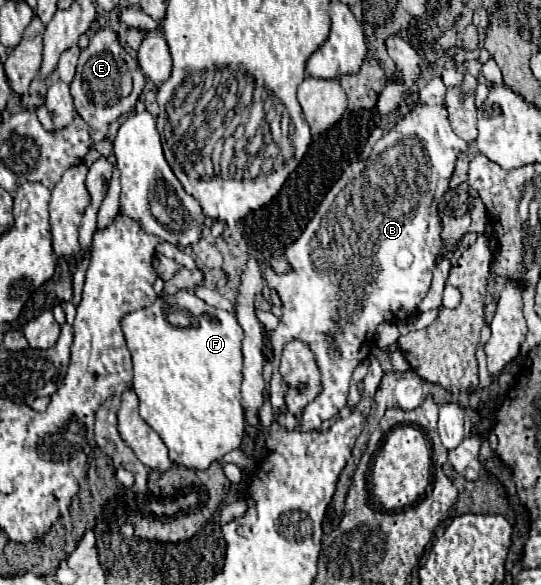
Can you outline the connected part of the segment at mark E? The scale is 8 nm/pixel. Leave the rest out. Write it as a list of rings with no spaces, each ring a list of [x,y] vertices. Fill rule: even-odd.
[[[110,28],[108,30],[98,30],[90,38],[90,44],[80,52],[78,70],[76,70],[76,76],[70,84],[72,98],[74,98],[74,108],[86,120],[86,124],[90,126],[92,142],[102,140],[108,132],[108,124],[134,108],[138,96],[142,94],[142,88],[144,88],[144,76],[140,72],[140,66],[138,66],[136,58],[132,58],[124,50],[124,46],[120,44],[114,30],[110,30]],[[122,82],[128,82],[126,108],[122,106],[122,102],[124,102],[122,100],[122,90],[120,90]]]

